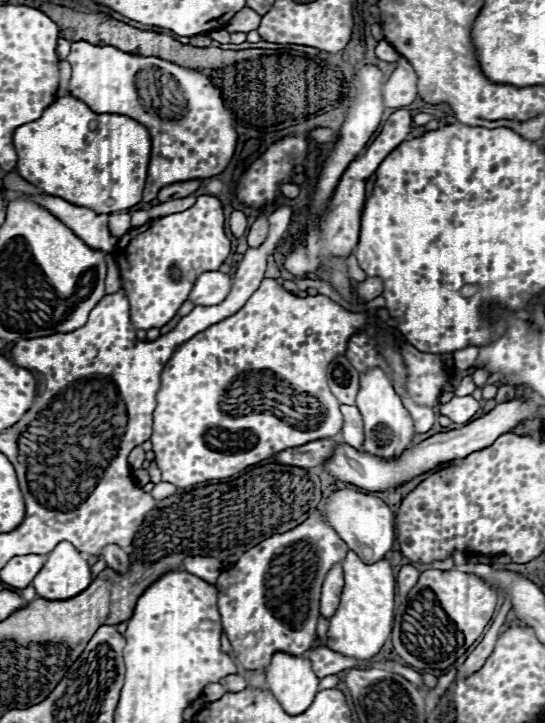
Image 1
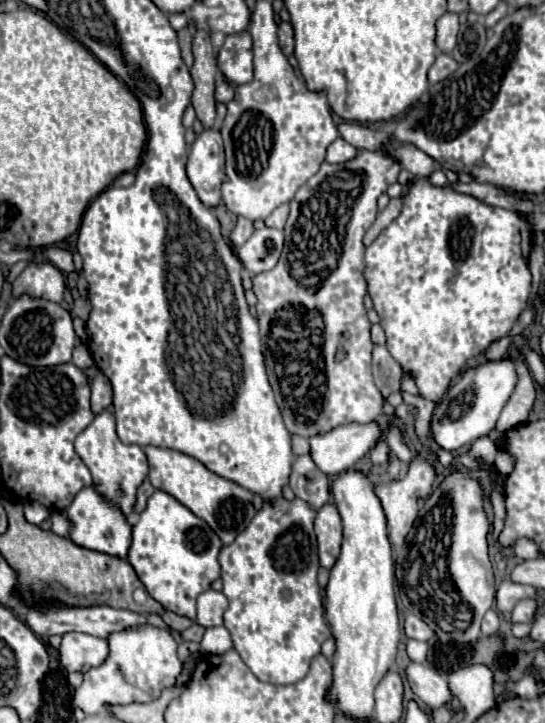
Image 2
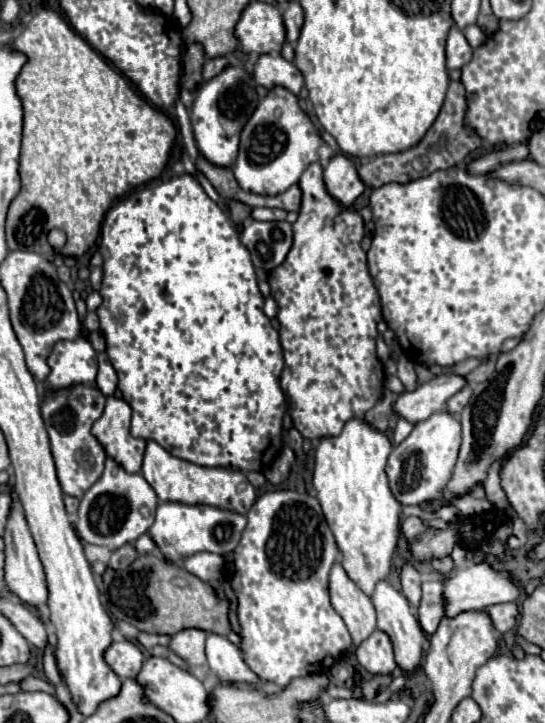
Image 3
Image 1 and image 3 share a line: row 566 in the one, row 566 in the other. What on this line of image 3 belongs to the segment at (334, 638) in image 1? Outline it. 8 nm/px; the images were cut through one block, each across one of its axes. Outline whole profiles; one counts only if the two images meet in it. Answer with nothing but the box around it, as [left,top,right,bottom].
[314,418,402,596]

